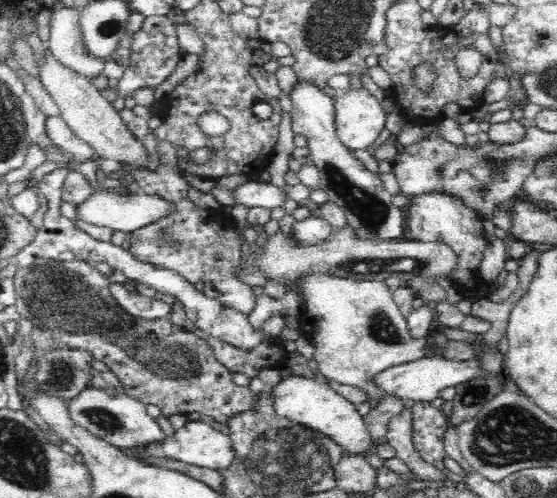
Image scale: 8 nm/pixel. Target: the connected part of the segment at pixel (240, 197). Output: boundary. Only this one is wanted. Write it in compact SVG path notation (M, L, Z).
M252 179L235 188L233 194L234 205L242 204L246 208L278 208L287 197L282 188Z

